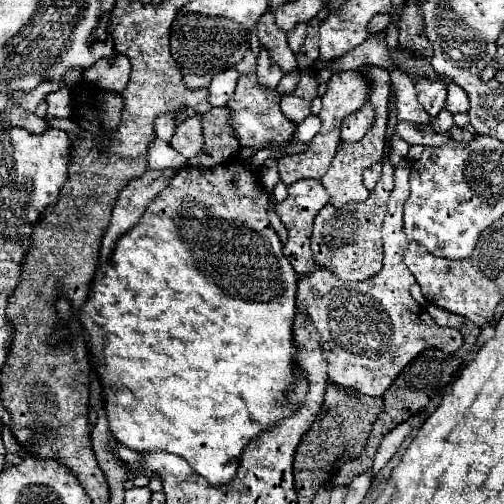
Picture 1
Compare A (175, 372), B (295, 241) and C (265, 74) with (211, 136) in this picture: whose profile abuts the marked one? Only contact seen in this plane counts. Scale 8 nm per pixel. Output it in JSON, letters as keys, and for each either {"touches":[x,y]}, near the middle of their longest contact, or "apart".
{"A":{"touches":[213,166]},"B":"apart","C":"apart"}

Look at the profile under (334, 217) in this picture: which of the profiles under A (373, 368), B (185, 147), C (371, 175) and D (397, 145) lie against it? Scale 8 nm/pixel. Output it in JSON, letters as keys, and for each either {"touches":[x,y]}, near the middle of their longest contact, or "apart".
{"A":{"touches":[381,241]},"B":"apart","C":{"touches":[378,179]},"D":{"touches":[389,162]}}

